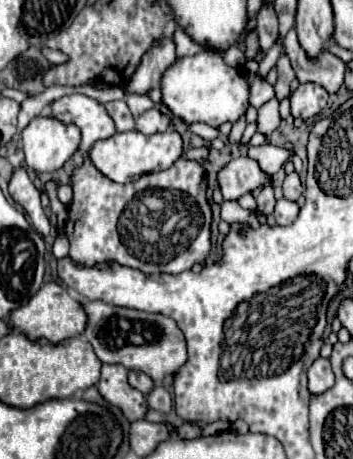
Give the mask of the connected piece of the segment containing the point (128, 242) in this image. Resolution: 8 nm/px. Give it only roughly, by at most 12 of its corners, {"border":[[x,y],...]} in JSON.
{"border":[[205,171],[71,173],[79,267],[179,275],[211,249]]}

